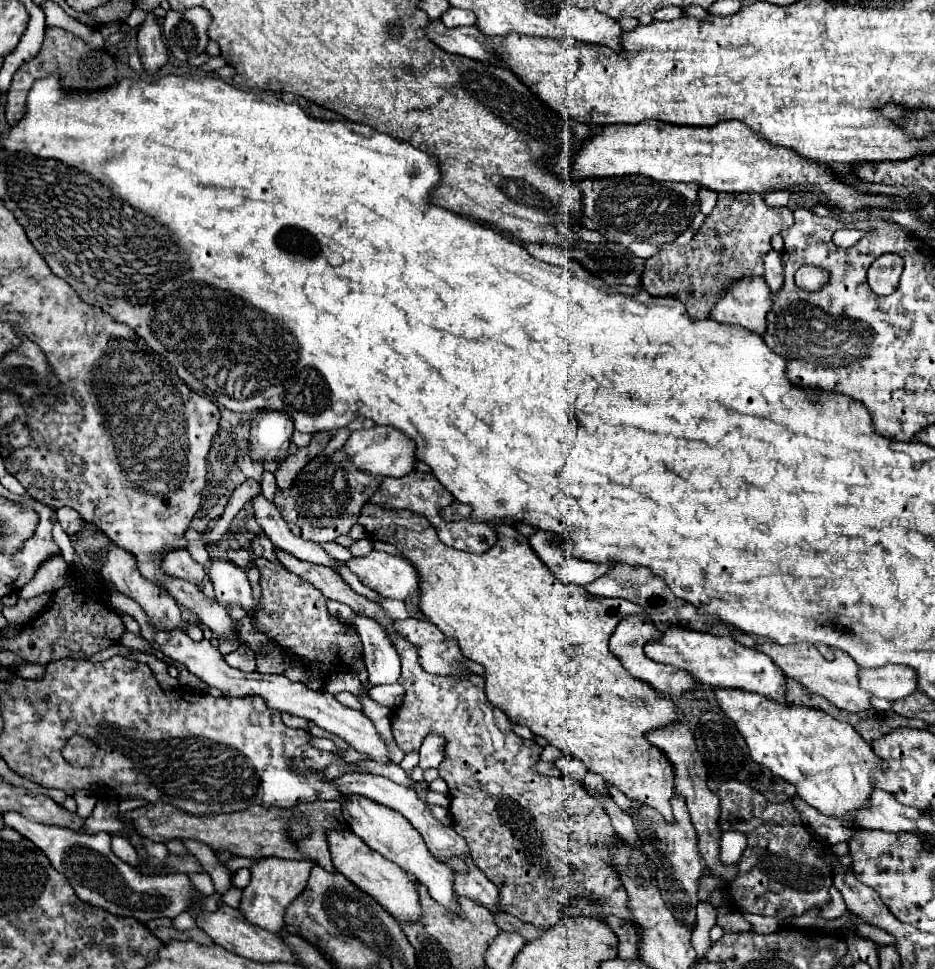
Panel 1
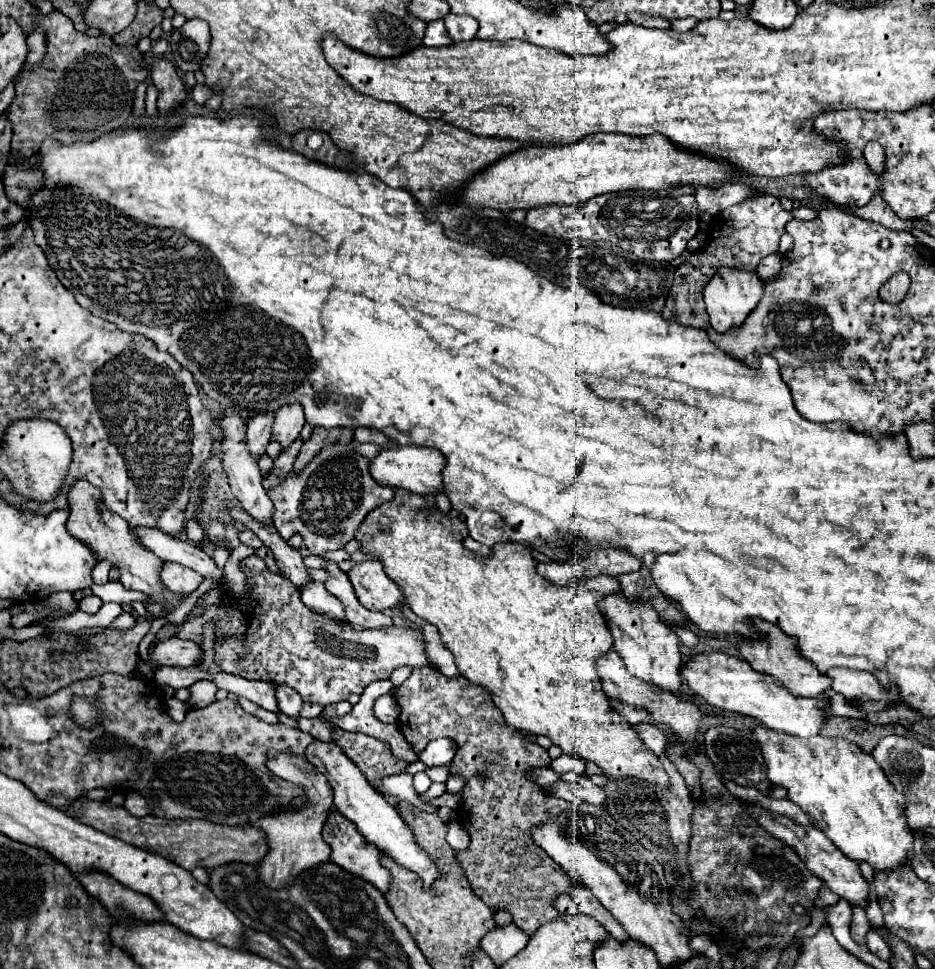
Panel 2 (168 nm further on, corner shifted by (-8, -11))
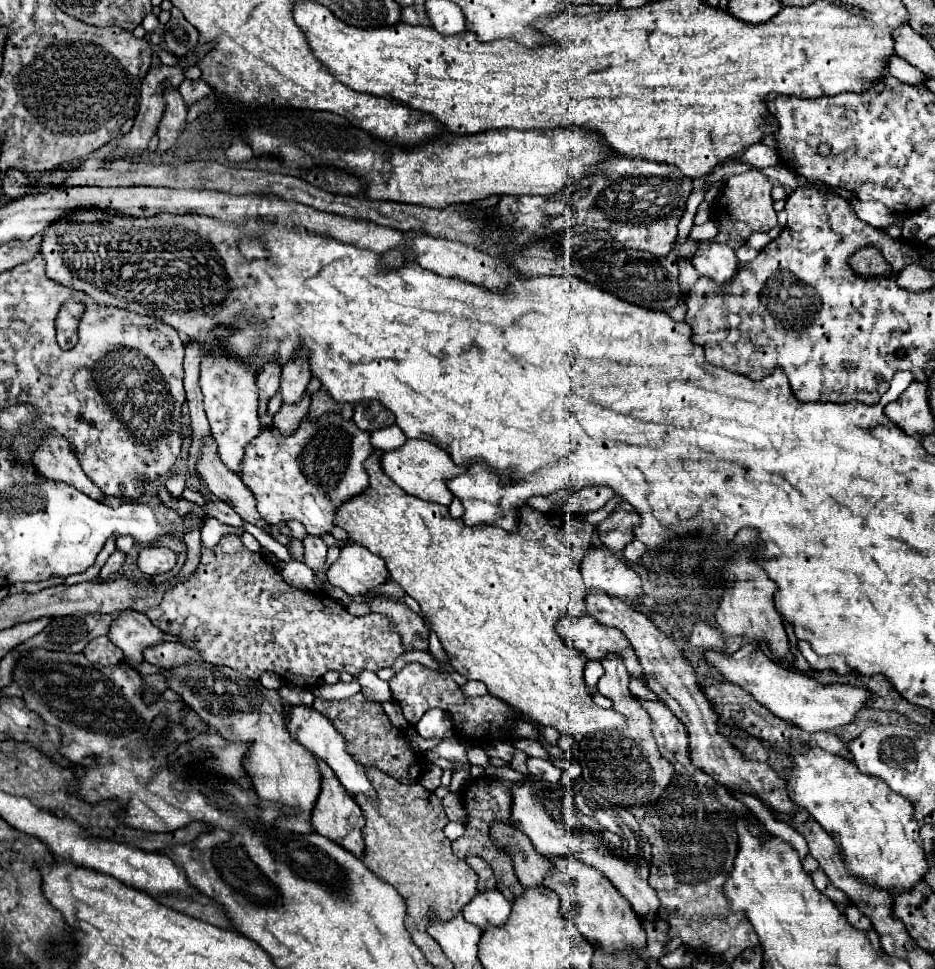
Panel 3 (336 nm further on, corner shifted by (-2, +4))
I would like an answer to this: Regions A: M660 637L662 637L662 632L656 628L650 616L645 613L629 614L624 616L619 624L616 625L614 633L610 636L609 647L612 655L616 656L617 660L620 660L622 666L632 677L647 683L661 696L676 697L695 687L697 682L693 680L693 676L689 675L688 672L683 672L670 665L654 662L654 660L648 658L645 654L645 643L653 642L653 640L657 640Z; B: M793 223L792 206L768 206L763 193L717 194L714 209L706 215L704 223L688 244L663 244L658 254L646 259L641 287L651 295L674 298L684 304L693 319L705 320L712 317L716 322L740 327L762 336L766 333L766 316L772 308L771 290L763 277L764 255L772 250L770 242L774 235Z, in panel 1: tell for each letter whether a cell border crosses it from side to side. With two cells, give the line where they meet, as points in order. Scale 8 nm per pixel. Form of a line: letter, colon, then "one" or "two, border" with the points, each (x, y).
A: one
B: two, border (762, 276), (757, 274), (734, 279), (721, 291), (712, 305), (711, 316)

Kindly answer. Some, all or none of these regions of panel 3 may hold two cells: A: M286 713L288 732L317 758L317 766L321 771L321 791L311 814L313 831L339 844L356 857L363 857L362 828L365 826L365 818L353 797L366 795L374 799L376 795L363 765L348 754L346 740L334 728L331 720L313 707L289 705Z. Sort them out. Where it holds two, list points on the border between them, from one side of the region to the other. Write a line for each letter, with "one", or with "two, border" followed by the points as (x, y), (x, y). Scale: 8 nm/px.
A: two, border (317, 759), (321, 759), (327, 765), (341, 783), (342, 788), (352, 797)

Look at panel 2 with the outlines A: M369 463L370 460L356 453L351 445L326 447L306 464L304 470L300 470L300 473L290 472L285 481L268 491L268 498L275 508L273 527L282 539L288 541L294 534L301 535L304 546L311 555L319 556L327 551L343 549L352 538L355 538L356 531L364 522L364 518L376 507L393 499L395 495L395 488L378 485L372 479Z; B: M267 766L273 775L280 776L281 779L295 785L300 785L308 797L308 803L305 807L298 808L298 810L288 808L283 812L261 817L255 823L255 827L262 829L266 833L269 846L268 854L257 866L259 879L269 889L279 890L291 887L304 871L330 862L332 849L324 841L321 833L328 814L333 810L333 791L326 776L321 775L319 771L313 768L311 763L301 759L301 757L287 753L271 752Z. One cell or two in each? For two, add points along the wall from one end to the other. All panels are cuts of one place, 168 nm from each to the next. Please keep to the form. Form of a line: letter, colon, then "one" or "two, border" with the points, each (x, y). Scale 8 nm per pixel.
A: one
B: one

